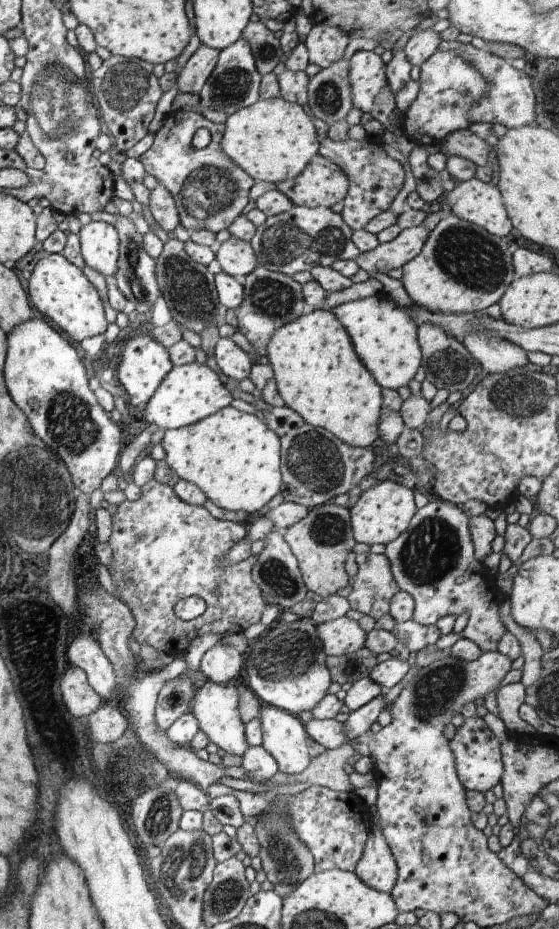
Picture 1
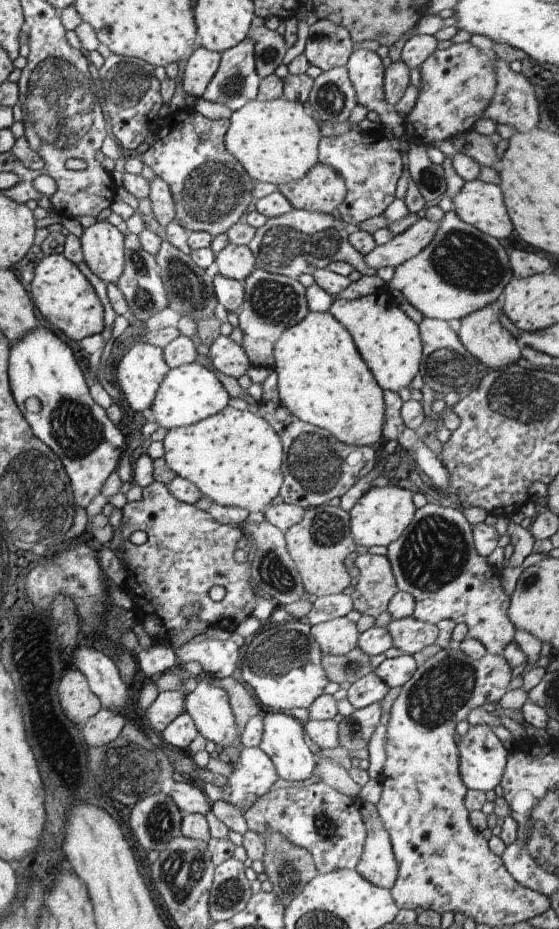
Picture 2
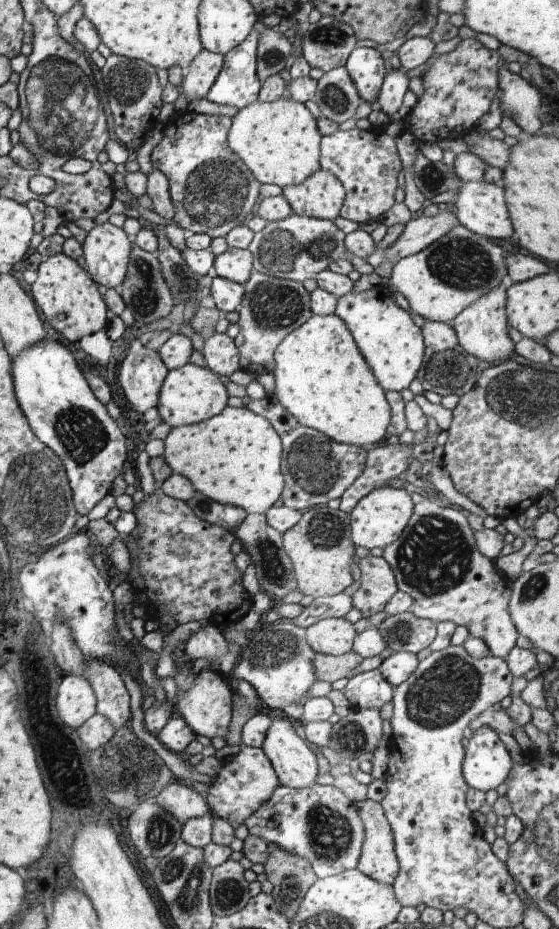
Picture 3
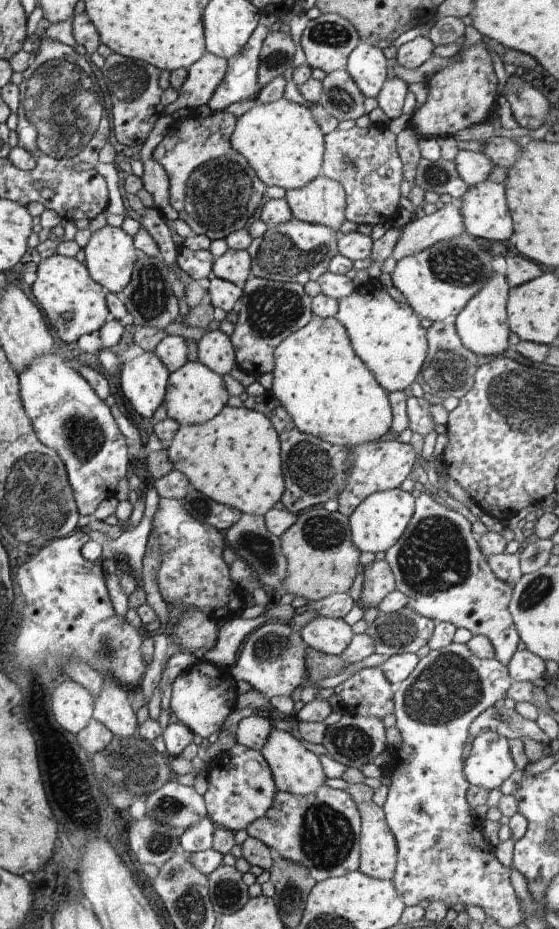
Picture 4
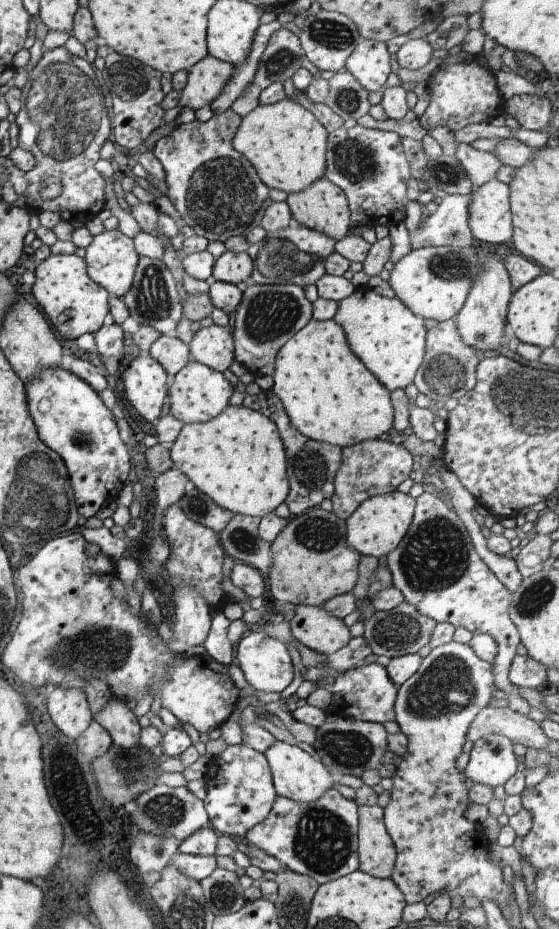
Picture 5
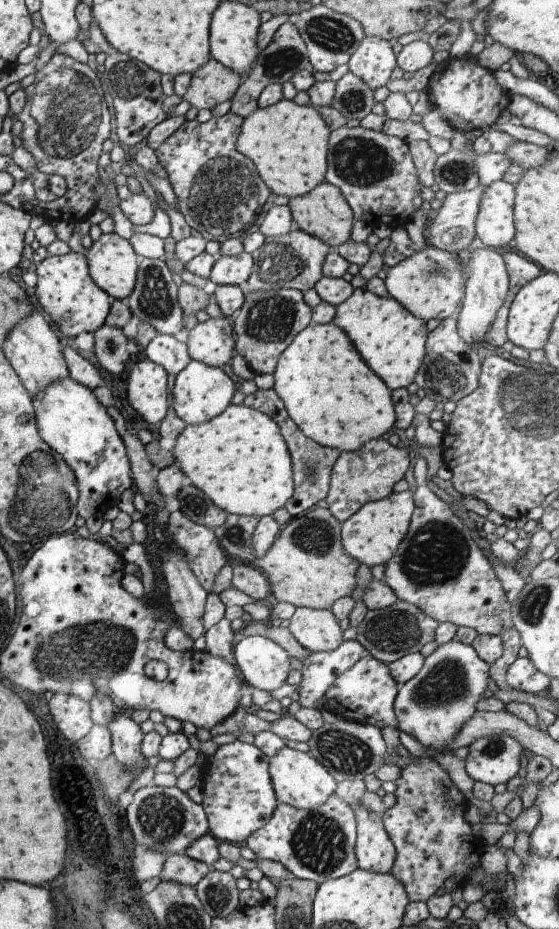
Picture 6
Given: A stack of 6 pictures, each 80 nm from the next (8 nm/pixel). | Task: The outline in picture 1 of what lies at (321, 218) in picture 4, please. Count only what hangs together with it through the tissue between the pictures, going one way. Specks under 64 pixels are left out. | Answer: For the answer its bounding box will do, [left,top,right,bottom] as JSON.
[276,153,349,208]

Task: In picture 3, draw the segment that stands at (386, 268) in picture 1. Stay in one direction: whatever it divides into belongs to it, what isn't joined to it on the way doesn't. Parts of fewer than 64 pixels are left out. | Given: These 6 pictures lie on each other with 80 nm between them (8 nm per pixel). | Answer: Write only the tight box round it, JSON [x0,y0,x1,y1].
[366,212,458,269]

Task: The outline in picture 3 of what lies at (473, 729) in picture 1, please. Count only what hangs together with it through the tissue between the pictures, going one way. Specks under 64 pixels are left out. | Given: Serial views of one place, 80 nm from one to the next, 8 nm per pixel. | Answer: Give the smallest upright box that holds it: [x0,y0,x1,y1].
[462,726,514,792]

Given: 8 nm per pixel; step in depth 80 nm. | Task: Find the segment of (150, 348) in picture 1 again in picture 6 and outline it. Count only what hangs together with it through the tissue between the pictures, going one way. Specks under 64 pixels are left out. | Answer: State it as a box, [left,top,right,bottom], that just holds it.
[123,358,168,428]

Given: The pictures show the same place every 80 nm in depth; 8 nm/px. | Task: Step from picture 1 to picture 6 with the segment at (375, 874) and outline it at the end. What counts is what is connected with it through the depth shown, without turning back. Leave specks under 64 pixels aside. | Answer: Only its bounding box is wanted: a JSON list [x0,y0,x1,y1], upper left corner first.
[356,804,395,873]

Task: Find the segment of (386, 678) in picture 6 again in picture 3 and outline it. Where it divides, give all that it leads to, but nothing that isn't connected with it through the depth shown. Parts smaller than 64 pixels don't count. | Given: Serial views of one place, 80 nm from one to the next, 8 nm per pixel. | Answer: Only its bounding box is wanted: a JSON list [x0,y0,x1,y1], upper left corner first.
[342,670,393,710]

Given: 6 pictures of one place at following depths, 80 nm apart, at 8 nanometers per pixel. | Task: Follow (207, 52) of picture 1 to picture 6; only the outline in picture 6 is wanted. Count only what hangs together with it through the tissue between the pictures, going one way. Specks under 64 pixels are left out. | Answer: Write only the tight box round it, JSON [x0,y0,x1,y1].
[182,57,242,110]

